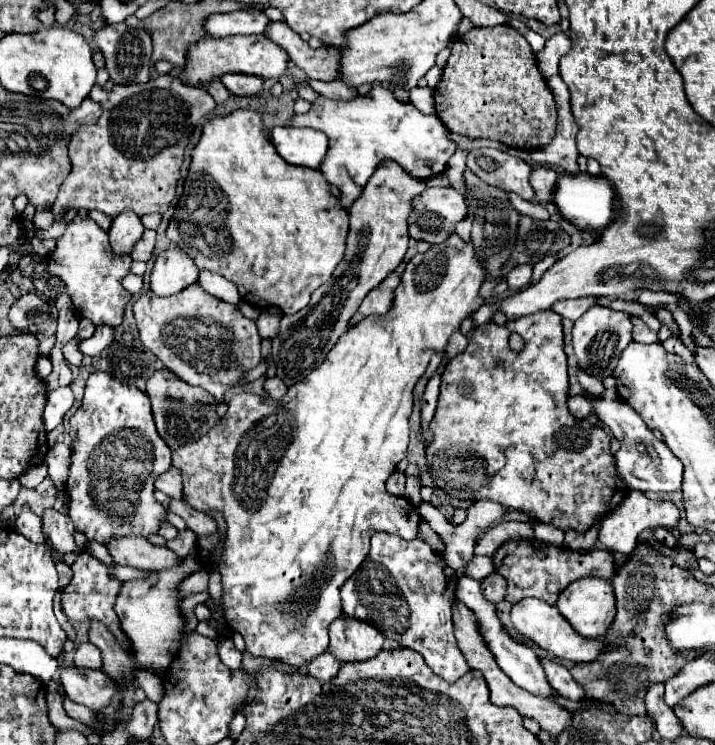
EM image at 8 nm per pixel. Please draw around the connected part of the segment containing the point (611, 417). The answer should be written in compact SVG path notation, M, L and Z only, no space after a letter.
M604 389L600 395L588 395L588 397L592 403L594 415L606 427L610 427L612 435L622 443L620 451L616 453L616 465L618 465L618 473L628 483L628 487L638 491L666 491L666 493L676 491L678 493L682 487L682 463L666 447L664 441L654 437L654 433L646 427L642 417L638 417L638 413L634 413L634 409L630 409L630 405L626 405L626 401L618 397L618 391Z

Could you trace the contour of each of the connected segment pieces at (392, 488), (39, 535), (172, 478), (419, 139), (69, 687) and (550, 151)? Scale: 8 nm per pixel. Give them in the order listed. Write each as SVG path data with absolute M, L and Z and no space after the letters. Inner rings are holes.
M394 471L388 481L386 481L386 489L390 495L396 495L396 497L402 497L404 495L404 481L406 481L406 475L400 473L400 471Z
M24 509L18 515L14 527L18 529L18 533L22 533L24 537L28 537L34 543L46 543L48 541L46 535L42 533L42 517L38 517L36 513L32 513L28 509Z
M170 467L166 473L156 477L156 489L168 497L182 497L182 473L176 467Z
M380 85L352 101L318 97L310 111L294 115L290 125L320 129L328 135L330 149L320 171L328 183L340 189L340 205L344 209L360 197L364 185L382 161L396 161L410 177L426 181L444 173L448 159L456 151L456 145L446 137L446 127L436 115L424 115L412 103L400 103L390 89Z
M72 665L62 667L60 683L68 699L72 699L74 703L86 705L92 711L106 707L116 689L116 683L104 671L84 669L84 673L80 673Z
M554 75L548 79L548 87L554 93L556 109L558 109L558 127L550 141L550 145L544 145L542 149L532 151L532 159L540 165L556 167L562 173L578 173L578 149L576 149L576 133L578 125L574 125L574 117L570 113L570 93L566 85L562 83L560 75Z

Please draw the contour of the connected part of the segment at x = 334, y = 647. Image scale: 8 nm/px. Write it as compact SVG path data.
M338 617L330 629L328 651L342 663L366 661L382 651L384 635L366 621L354 617Z

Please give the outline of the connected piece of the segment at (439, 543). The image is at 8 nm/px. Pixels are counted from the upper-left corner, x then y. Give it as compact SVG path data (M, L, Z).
M420 523L420 527L418 527L418 539L422 539L424 543L428 543L436 553L442 553L442 549L444 549L444 541L426 523Z

